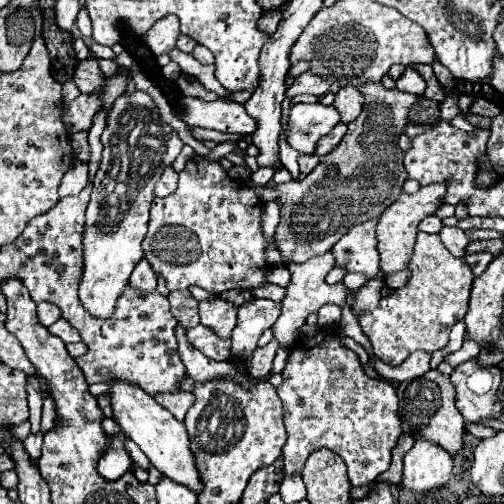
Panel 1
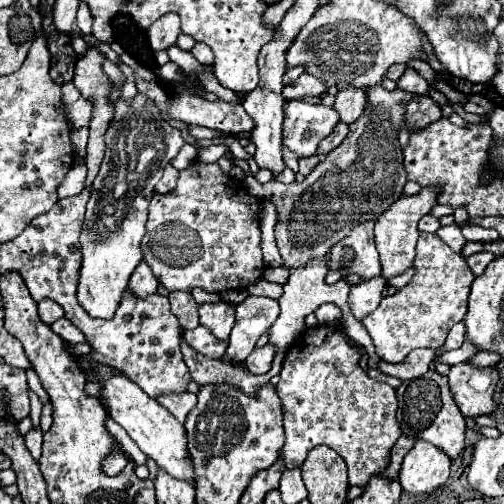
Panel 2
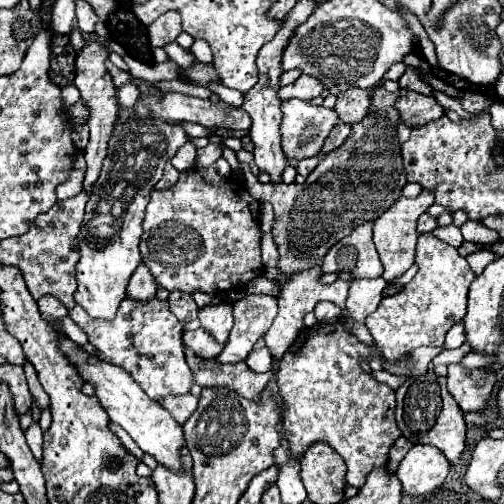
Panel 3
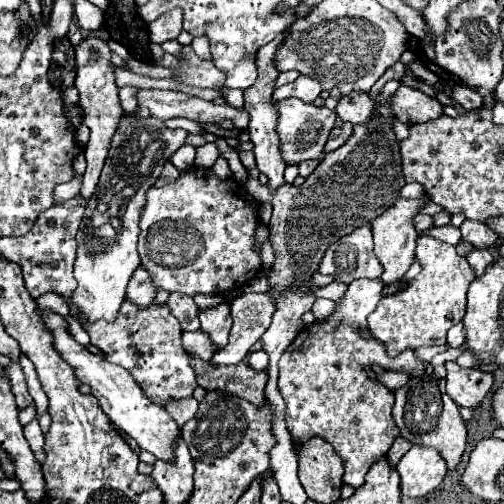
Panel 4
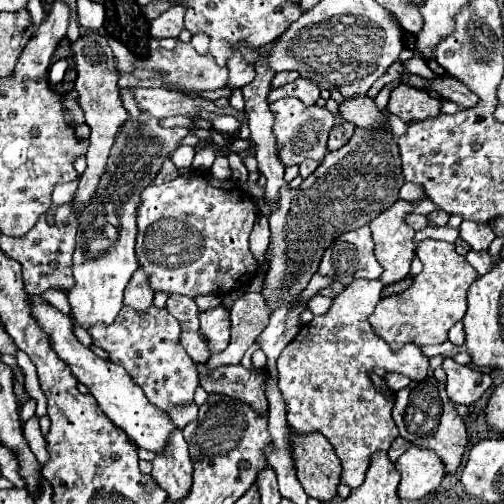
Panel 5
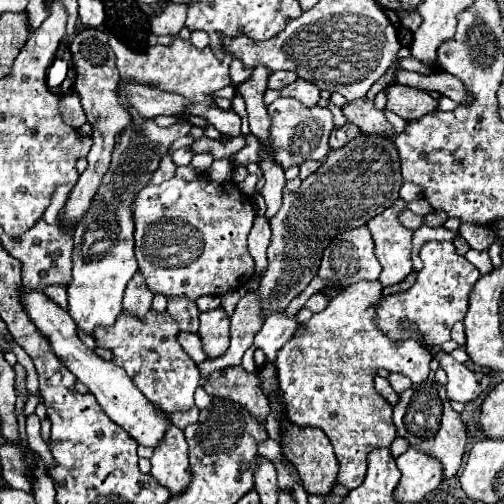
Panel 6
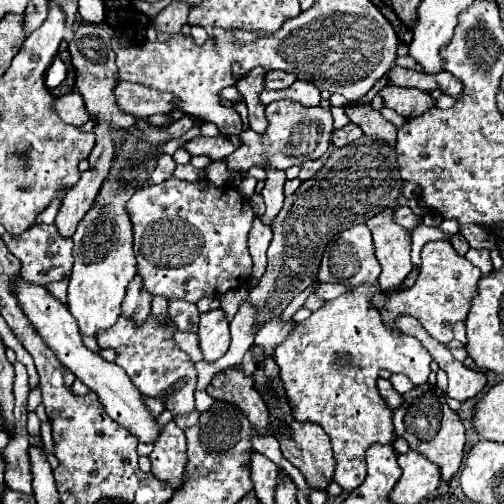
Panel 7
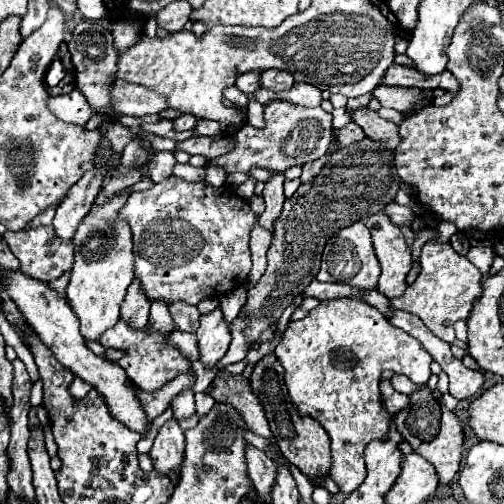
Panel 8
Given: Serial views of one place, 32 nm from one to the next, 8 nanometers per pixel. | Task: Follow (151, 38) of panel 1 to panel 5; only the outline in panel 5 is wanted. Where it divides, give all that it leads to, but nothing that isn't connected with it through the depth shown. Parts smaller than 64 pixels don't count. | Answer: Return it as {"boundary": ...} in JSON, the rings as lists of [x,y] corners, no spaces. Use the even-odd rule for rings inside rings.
{"boundary":[[[180,4],[170,6],[166,12],[162,12],[158,18],[154,18],[150,22],[150,34],[154,38],[178,38],[180,30],[184,28],[184,8],[180,8]]]}

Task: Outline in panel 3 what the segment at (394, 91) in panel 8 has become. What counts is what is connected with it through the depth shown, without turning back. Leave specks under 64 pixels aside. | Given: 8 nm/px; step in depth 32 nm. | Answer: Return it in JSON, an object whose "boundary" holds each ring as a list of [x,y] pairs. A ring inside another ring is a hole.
{"boundary":[[[400,88],[402,96],[396,100],[396,110],[400,112],[400,120],[406,126],[428,124],[428,120],[436,120],[444,114],[444,108],[436,102],[434,96],[424,96],[420,92]]]}

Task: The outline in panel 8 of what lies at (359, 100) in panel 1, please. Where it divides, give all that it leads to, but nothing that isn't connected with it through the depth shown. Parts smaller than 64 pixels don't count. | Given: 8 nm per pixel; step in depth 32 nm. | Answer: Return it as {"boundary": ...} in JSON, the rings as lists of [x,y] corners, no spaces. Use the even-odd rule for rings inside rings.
{"boundary":[[[360,108],[360,110],[354,110],[350,114],[350,118],[358,126],[362,126],[362,130],[366,132],[366,136],[370,140],[384,144],[388,150],[394,150],[402,142],[398,126],[394,122],[388,122],[388,120],[380,118],[378,112],[372,112],[368,108]]]}

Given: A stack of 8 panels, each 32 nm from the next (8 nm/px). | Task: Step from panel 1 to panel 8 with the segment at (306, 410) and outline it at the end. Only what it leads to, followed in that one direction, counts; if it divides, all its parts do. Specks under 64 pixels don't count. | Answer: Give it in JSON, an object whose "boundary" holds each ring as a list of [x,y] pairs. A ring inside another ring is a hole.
{"boundary":[[[352,298],[338,300],[322,300],[314,310],[308,312],[302,320],[290,320],[288,330],[284,332],[284,340],[276,346],[274,354],[284,366],[284,382],[288,394],[296,408],[302,414],[316,418],[330,436],[332,442],[332,466],[330,478],[338,484],[340,492],[352,494],[366,476],[364,466],[364,446],[376,438],[384,438],[388,430],[390,414],[382,406],[380,396],[380,374],[384,370],[392,370],[398,374],[406,374],[412,382],[426,384],[430,378],[430,362],[432,356],[422,348],[422,344],[408,336],[404,330],[392,326],[384,314],[380,314],[370,304]]]}

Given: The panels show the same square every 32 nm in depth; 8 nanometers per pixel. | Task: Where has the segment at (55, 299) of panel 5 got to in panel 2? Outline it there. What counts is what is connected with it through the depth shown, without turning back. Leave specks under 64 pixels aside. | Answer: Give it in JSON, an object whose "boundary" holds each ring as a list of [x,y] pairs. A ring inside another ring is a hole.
{"boundary":[[[44,298],[42,302],[38,302],[38,314],[40,314],[42,322],[54,324],[58,318],[64,316],[64,308],[58,302],[52,302],[50,298]]]}

